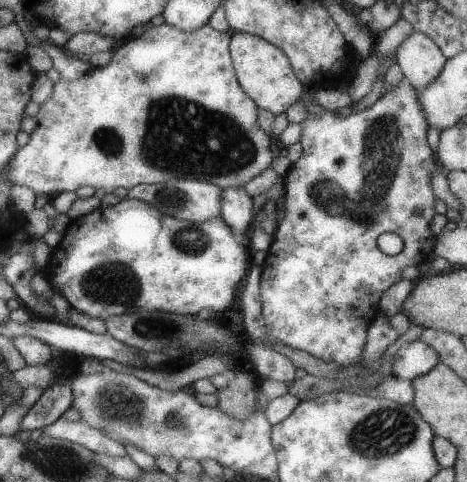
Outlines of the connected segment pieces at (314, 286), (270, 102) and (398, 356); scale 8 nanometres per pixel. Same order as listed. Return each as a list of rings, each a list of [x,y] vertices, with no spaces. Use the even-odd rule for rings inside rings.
[[[403,80],[387,90],[372,106],[363,111],[352,111],[349,116],[341,118],[335,111],[323,108],[317,115],[307,114],[306,118],[299,122],[302,125],[298,142],[301,143],[303,152],[289,170],[283,176],[283,207],[281,215],[276,220],[275,233],[271,244],[266,251],[261,268],[261,281],[259,284],[259,301],[261,302],[261,315],[267,335],[284,346],[308,353],[311,357],[322,362],[331,362],[339,367],[355,365],[363,353],[366,344],[366,333],[371,322],[380,314],[378,303],[381,296],[401,277],[401,272],[406,267],[420,267],[433,257],[435,237],[429,228],[430,221],[435,215],[434,198],[430,188],[430,173],[437,164],[434,152],[430,150],[426,132],[428,125],[424,118],[421,106],[418,102],[416,91],[408,82]],[[383,232],[395,233],[403,241],[403,250],[395,256],[386,256],[376,246],[376,238]]]
[[[237,32],[231,33],[228,50],[232,59],[234,74],[243,93],[257,106],[273,117],[296,104],[305,90],[300,81],[293,75],[289,60],[280,49],[263,41],[257,36]]]
[[[419,338],[406,342],[397,348],[393,358],[391,375],[399,379],[408,379],[426,374],[439,361],[435,350],[424,344]]]

